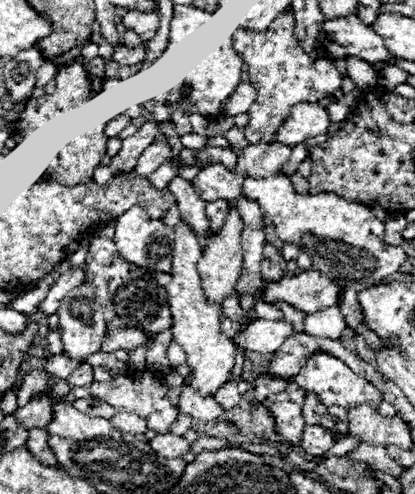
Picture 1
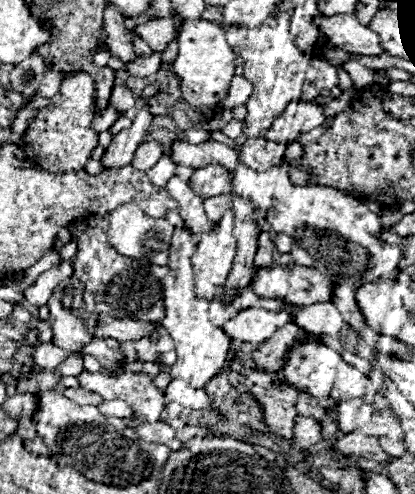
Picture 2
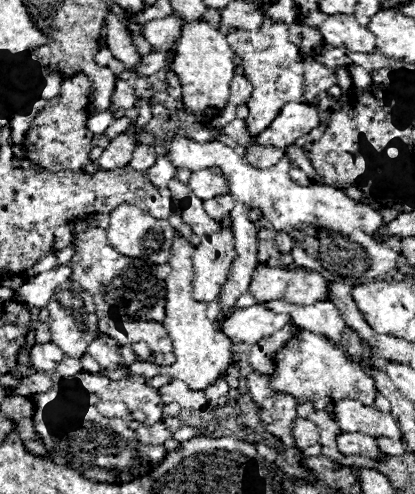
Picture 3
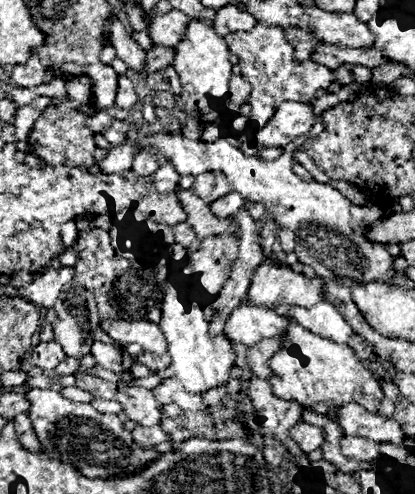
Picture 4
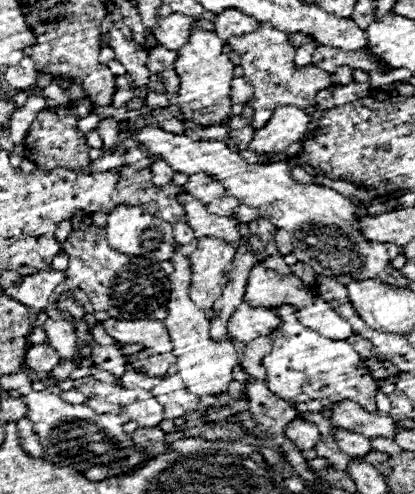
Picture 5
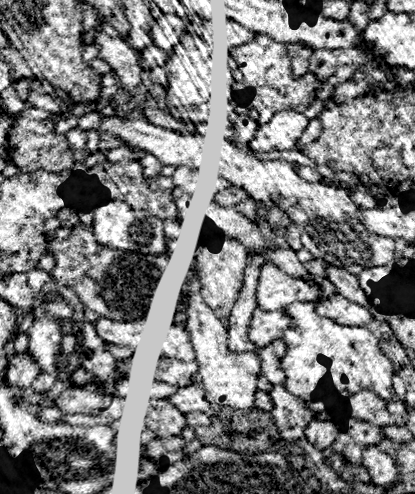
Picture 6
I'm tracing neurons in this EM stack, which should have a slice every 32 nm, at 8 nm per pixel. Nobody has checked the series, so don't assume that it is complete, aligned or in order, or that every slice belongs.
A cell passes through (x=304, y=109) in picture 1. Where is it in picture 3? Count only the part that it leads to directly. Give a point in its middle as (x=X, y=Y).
(x=296, y=120)

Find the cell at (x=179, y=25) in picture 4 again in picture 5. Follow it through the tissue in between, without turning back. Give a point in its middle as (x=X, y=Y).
(x=174, y=33)

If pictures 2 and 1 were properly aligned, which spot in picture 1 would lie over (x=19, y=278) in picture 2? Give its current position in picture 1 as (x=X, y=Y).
(x=29, y=290)

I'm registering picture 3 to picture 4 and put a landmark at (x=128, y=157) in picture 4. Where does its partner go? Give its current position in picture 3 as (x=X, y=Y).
(x=123, y=153)

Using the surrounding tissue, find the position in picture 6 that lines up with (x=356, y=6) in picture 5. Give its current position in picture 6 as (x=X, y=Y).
(x=353, y=4)

